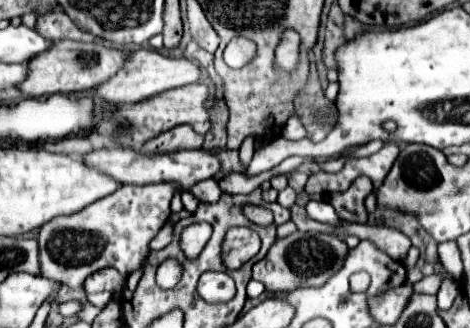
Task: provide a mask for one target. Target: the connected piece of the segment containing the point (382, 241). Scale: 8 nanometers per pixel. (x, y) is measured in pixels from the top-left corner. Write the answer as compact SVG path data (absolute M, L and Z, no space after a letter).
M343 223L337 227L339 235L357 235L359 239L373 241L379 249L383 249L395 261L405 261L407 251L411 247L411 239L403 235L399 229L385 225L359 225L359 223Z

